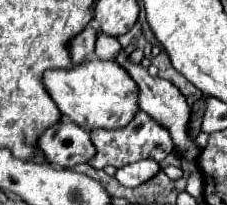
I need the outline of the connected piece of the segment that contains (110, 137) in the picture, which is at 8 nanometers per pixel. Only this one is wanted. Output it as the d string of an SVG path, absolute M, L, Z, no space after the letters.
M137 112L137 116L131 120L131 124L127 128L121 130L93 130L91 140L97 148L95 158L89 162L93 168L105 168L105 166L115 166L115 168L123 168L127 164L151 158L155 162L161 162L171 150L173 150L173 142L169 132L165 132L165 128L161 124L157 124L149 114L145 112Z

